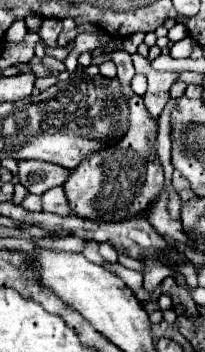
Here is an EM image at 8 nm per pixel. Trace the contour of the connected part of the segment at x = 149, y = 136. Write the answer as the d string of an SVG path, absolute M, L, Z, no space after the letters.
M112 51L110 55L118 67L118 79L122 83L122 89L130 95L130 127L118 145L94 153L88 161L74 169L64 183L64 193L78 217L124 221L132 215L142 213L154 201L154 197L164 187L164 169L160 169L160 161L156 161L158 121L148 115L142 97L130 91L130 81L134 77L132 57L126 51Z

